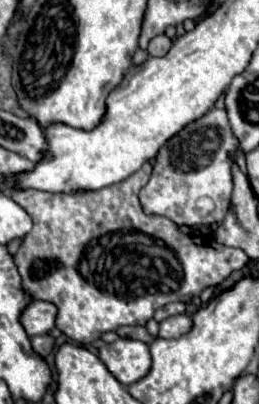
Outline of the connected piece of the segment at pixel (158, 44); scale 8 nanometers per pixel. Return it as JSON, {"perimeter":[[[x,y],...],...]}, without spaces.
{"perimeter":[[[157,35],[149,41],[147,51],[149,51],[149,55],[165,55],[169,51],[169,47],[171,47],[171,39],[165,35]]]}

